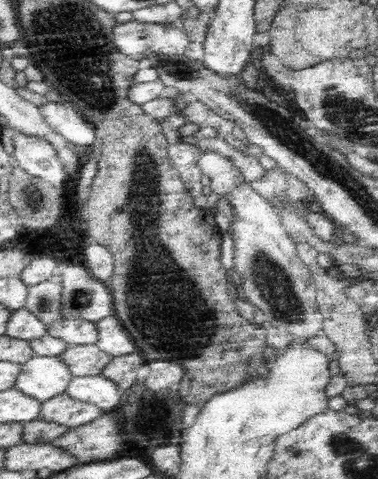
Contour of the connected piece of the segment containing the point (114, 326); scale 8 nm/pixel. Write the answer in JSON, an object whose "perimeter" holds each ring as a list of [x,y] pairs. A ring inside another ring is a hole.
{"perimeter":[[[114,311],[111,316],[99,320],[97,323],[99,331],[99,348],[107,351],[111,356],[123,356],[138,351],[133,337],[122,324],[118,315]]]}

